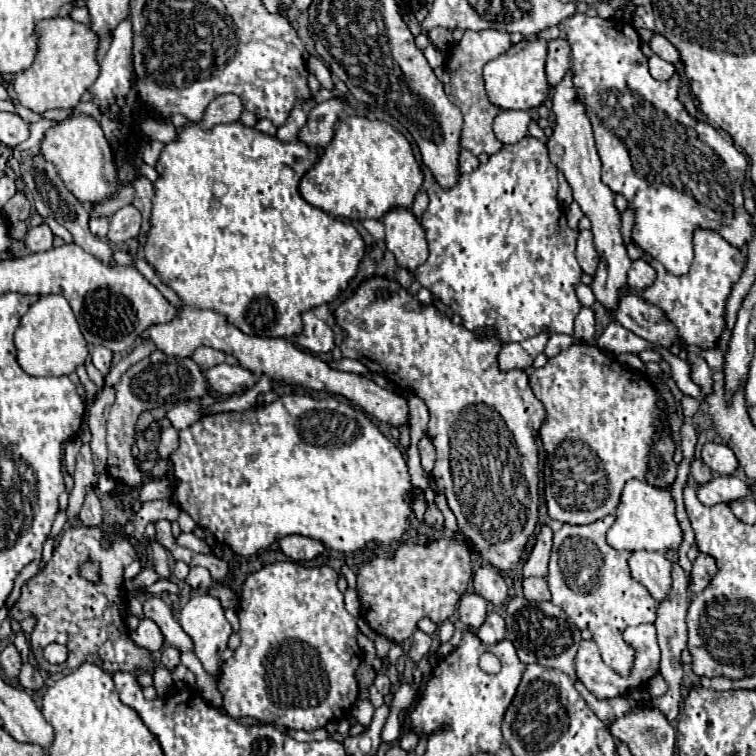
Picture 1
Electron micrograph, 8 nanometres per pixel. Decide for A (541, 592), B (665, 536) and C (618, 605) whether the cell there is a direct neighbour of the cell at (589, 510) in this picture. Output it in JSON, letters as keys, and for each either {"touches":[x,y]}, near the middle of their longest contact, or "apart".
{"A":"apart","B":{"touches":[621,491]},"C":{"touches":[587,523]}}

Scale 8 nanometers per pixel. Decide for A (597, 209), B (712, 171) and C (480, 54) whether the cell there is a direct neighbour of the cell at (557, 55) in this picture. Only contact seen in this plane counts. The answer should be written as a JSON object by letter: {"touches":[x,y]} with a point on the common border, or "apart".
{"A":{"touches":[560,80]},"B":{"touches":[570,49]},"C":"apart"}

